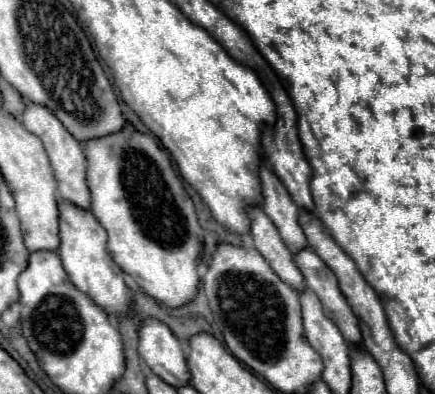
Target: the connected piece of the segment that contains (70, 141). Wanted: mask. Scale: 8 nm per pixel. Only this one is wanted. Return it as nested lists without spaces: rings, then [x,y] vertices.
[[[27,103],[21,121],[23,121],[23,125],[27,127],[29,133],[37,135],[43,141],[43,147],[49,155],[49,161],[55,169],[55,177],[59,181],[61,199],[89,211],[91,209],[91,195],[89,195],[89,187],[87,187],[87,181],[85,181],[87,159],[85,159],[85,153],[83,153],[83,145],[61,125],[61,121],[57,121],[57,117],[53,117],[53,113],[49,113],[49,109],[45,109],[41,105]]]

